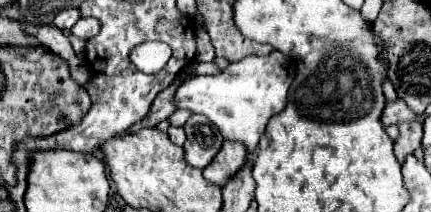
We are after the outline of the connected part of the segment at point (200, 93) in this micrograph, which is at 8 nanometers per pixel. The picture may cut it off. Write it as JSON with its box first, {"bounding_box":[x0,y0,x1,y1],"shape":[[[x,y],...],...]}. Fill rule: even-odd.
{"bounding_box":[174,52,294,152],"shape":[[[270,52],[268,56],[246,56],[228,64],[228,68],[224,68],[220,74],[186,78],[174,94],[174,104],[176,108],[208,116],[224,138],[238,140],[246,146],[246,150],[254,152],[268,120],[284,110],[292,78],[294,64],[280,52]]]}

